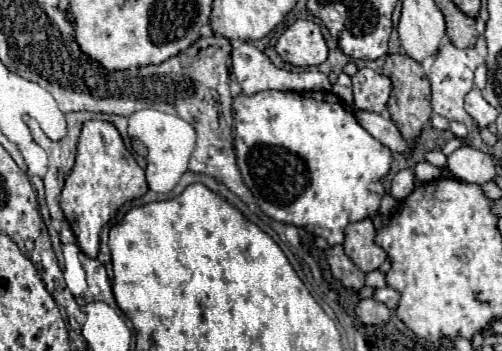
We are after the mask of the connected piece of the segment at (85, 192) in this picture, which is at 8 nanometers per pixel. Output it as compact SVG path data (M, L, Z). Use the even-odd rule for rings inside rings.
M90 120L84 122L80 138L78 138L78 154L76 162L66 176L66 184L60 196L60 206L64 210L66 220L72 226L72 232L78 238L80 248L94 258L98 254L98 240L102 226L118 212L118 208L142 196L148 190L144 170L138 166L130 150L126 150L124 140L112 122Z

